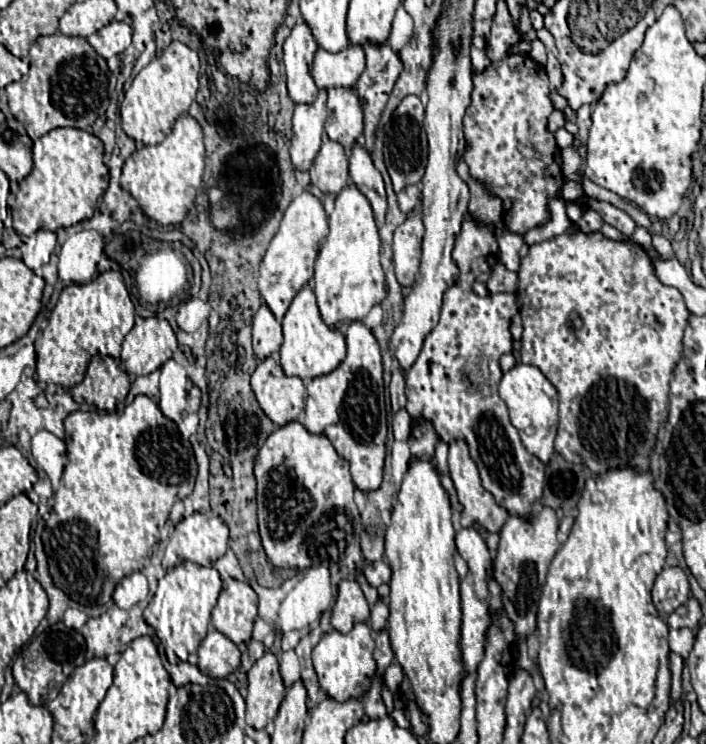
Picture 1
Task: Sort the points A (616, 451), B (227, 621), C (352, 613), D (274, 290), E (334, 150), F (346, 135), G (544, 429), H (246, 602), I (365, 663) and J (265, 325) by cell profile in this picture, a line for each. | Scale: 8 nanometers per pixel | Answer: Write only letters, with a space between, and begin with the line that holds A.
A
B H
C
D
E
F
G
I
J

